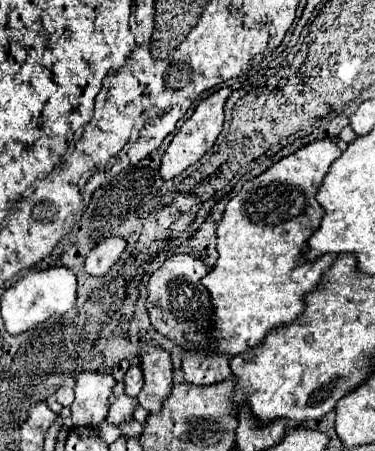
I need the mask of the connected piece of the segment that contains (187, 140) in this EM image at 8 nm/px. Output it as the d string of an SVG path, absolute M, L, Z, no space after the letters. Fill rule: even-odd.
M237 81L231 86L220 88L218 92L214 92L212 96L208 96L204 102L198 104L198 108L194 110L194 114L182 124L182 128L178 130L178 134L172 138L166 154L162 156L162 162L160 162L160 178L162 180L172 180L174 176L182 174L188 166L192 166L194 162L198 162L212 146L214 146L214 140L218 138L218 134L222 132L222 122L224 122L224 102L226 98L234 92L242 88L243 82Z

